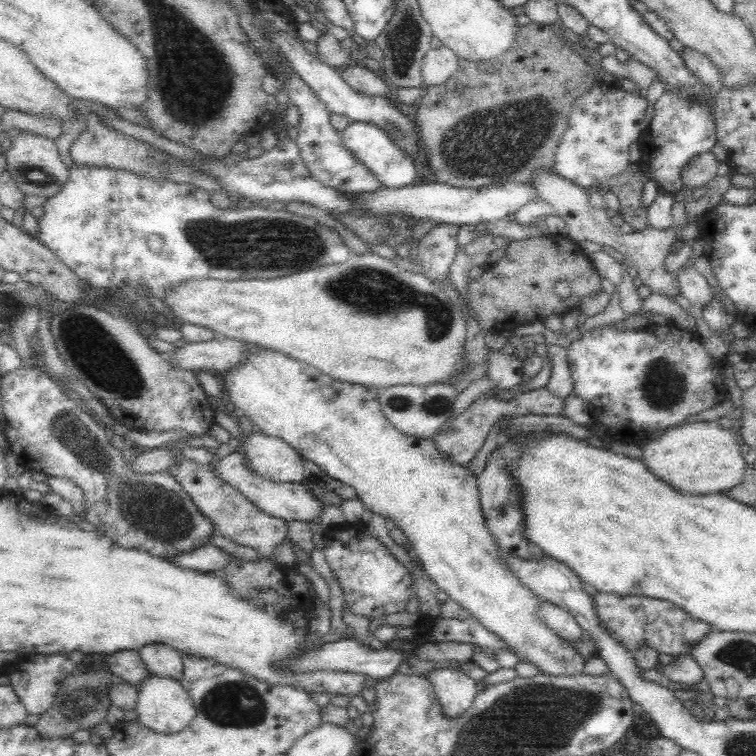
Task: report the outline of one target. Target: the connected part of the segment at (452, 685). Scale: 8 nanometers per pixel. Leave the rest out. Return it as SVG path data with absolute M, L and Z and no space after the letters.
M434 669L427 679L432 683L436 697L440 701L442 713L450 719L465 713L481 689L478 682L460 669Z

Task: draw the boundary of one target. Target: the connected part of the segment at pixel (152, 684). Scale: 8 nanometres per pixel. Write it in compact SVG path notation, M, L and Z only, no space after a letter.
M151 675L139 687L135 711L140 724L162 734L178 733L192 722L195 706L180 680Z

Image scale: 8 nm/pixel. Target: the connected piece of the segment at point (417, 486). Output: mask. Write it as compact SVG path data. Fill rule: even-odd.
M244 343L250 351L248 362L227 370L222 383L224 395L231 399L236 413L248 416L266 436L286 441L303 459L314 462L332 479L356 490L357 498L366 508L384 517L389 525L404 531L411 546L408 550L418 568L424 570L438 588L448 594L450 600L466 608L470 616L476 617L489 632L504 639L510 652L514 652L520 662L536 665L544 675L582 673L585 658L578 654L570 641L554 635L546 627L538 614L538 605L542 600L506 567L500 546L486 527L480 509L477 477L470 473L470 469L452 464L444 454L438 452L431 438L417 439L396 430L382 412L376 387L337 381L281 352Z

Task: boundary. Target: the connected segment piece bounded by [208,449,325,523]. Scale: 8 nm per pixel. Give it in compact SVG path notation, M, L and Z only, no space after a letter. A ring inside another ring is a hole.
M240 449L231 452L227 456L219 457L216 461L208 464L214 473L234 486L238 491L242 491L249 502L252 502L258 509L275 518L282 518L284 521L301 521L310 523L315 519L324 516L324 501L318 500L313 492L300 483L274 482L261 476L256 476L244 463L244 456Z

